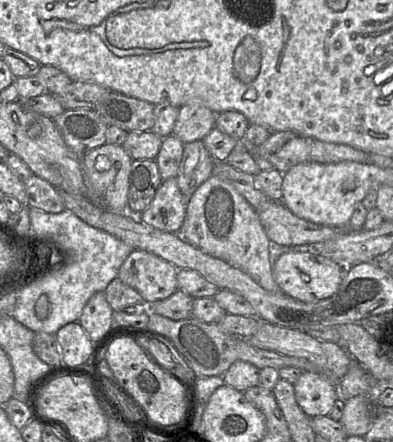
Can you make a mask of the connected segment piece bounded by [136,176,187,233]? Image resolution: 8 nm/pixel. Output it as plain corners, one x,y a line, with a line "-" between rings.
176,176
163,180
152,202
136,216
156,229
179,233
186,215
186,207

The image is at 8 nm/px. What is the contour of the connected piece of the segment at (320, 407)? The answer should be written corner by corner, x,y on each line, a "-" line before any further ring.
303,371
293,386
297,404
310,418
327,416
337,400
336,387
315,372

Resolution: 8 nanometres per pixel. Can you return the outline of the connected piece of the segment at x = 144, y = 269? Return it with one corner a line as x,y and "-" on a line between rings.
133,249
124,260
117,277
135,289
145,305
163,300
177,290
177,268
163,258
141,250

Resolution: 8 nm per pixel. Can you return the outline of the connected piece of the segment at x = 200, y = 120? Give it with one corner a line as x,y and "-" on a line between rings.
200,103
179,108
172,134
183,143
202,140
215,126
216,113

